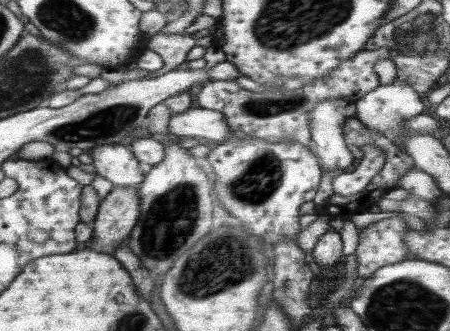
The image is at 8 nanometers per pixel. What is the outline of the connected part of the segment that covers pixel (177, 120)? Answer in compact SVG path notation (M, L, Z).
M199 107L171 115L167 133L180 138L205 138L224 143L232 135L233 130L228 126L226 116L222 112Z

